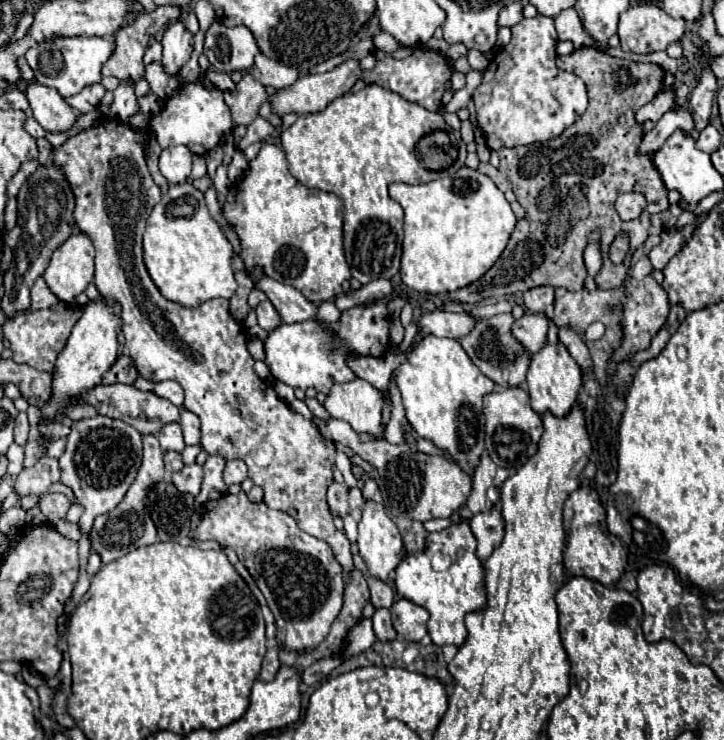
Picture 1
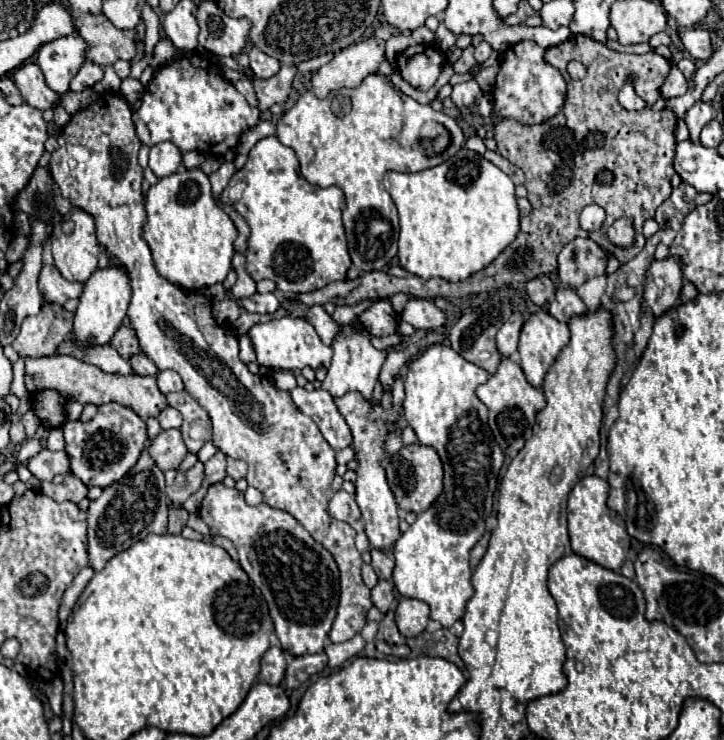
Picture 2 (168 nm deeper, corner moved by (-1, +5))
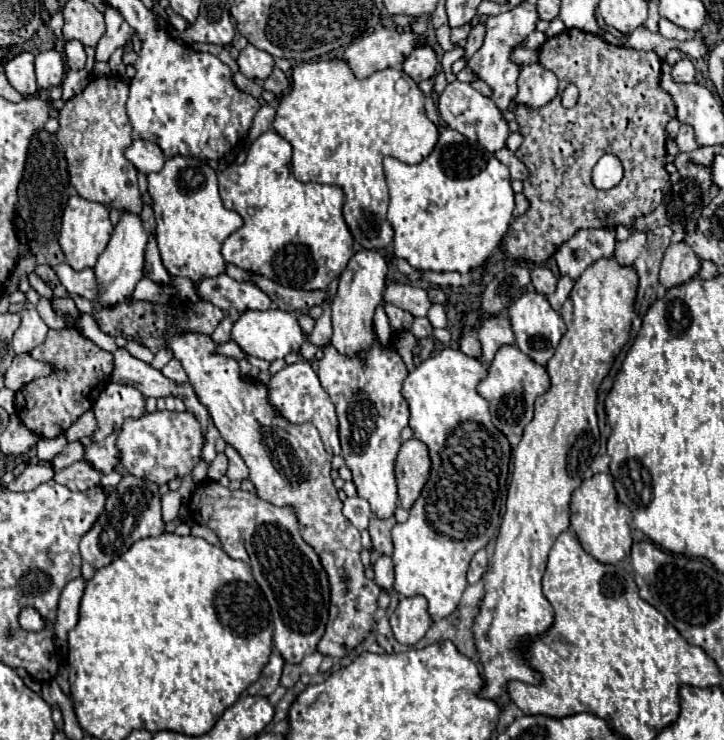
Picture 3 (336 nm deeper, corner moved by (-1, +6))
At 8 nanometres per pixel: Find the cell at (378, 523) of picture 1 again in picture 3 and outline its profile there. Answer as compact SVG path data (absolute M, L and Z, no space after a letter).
M377 337L367 349L365 359L341 355L333 345L325 345L323 359L317 361L317 375L337 409L341 455L353 473L359 497L369 501L377 517L391 517L397 505L395 457L401 447L401 429L409 421L407 401L401 395L401 385L407 377L403 359L395 347L383 347Z

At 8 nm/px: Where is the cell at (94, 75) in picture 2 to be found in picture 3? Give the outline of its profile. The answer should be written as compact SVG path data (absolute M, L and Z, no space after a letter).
M77 39L65 41L65 45L63 45L63 53L65 53L65 63L67 63L67 67L69 67L69 69L79 71L79 69L83 69L83 67L85 67L87 55L85 55L83 43L79 43Z

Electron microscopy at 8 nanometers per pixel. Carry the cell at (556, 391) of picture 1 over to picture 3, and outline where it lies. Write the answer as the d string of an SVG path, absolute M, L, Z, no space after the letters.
M525 291L517 301L513 301L509 305L507 311L509 311L511 327L515 333L515 345L523 353L531 355L531 359L535 359L537 363L547 365L547 361L555 353L555 347L565 331L565 323L561 319L561 315L549 305L549 301L541 293L535 293L535 291Z

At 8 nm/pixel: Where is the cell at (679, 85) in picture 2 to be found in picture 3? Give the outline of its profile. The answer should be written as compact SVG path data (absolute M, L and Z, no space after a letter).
M681 57L675 65L673 65L673 79L679 83L691 83L695 79L695 67L691 63L689 57Z

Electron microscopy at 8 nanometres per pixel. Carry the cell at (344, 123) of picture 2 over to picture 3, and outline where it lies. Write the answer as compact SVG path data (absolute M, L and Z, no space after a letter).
M343 59L295 65L291 73L291 89L279 99L273 127L293 147L291 167L299 181L339 185L343 189L343 217L355 241L367 249L381 249L393 241L393 229L387 221L389 192L381 165L383 157L391 155L405 163L421 163L439 137L437 125L425 113L425 93L405 71L383 69L371 77L357 79Z

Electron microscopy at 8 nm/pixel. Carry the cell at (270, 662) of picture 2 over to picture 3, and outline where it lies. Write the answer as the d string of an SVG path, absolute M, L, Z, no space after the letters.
M271 655L269 663L265 665L261 677L247 689L249 695L261 695L261 697L269 697L277 687L279 687L279 679L281 679L281 671L283 671L283 657L281 655Z

